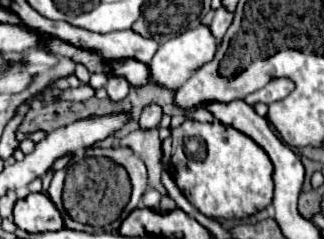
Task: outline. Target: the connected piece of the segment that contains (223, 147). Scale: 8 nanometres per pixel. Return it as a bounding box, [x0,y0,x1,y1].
[167,121,273,219]

